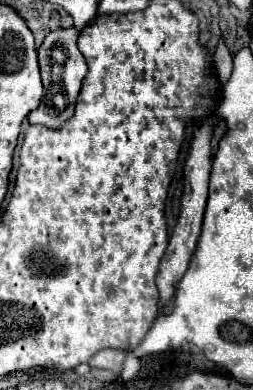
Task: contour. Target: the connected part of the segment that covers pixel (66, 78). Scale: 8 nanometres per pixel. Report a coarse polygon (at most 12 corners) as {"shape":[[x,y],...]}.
{"shape":[[77,30],[49,32],[39,52],[43,100],[29,122],[61,128],[87,74]]}

